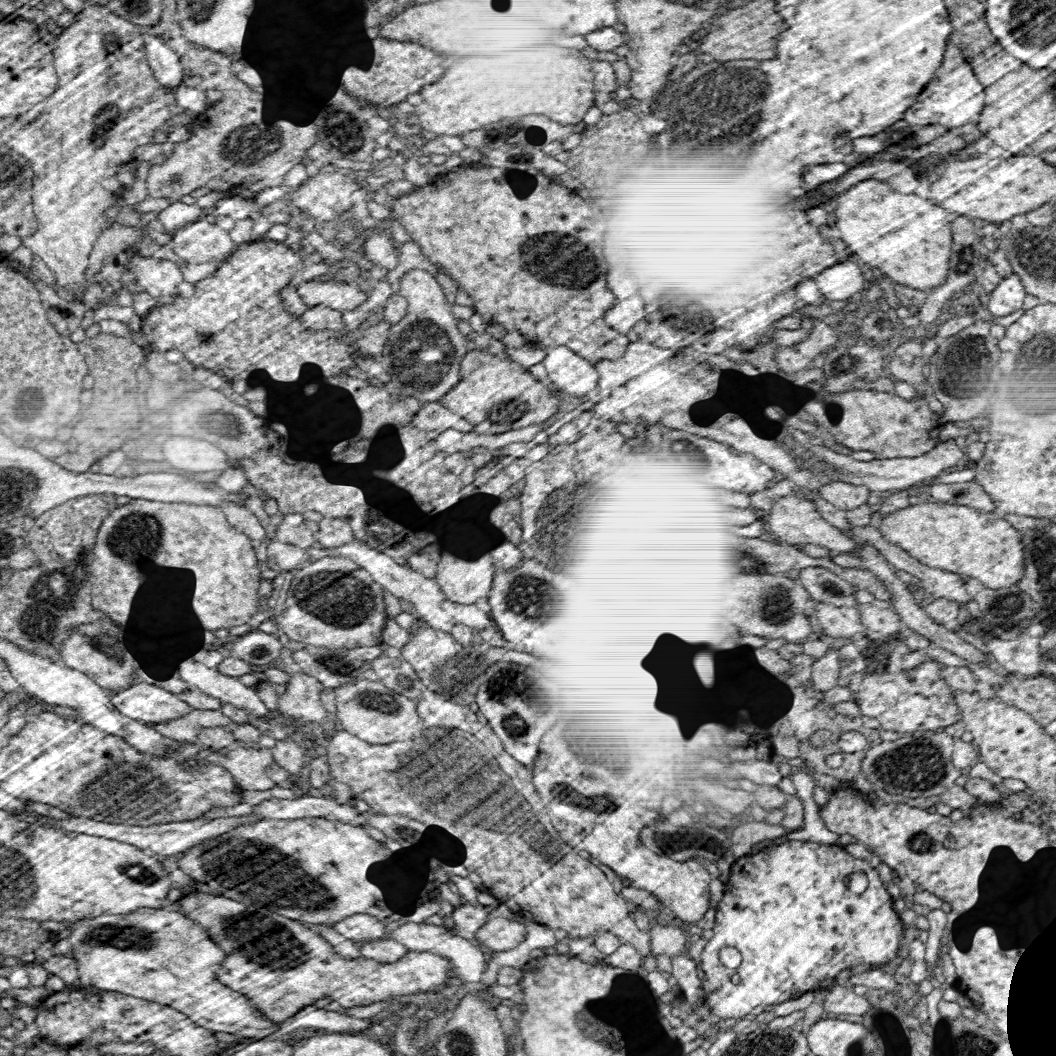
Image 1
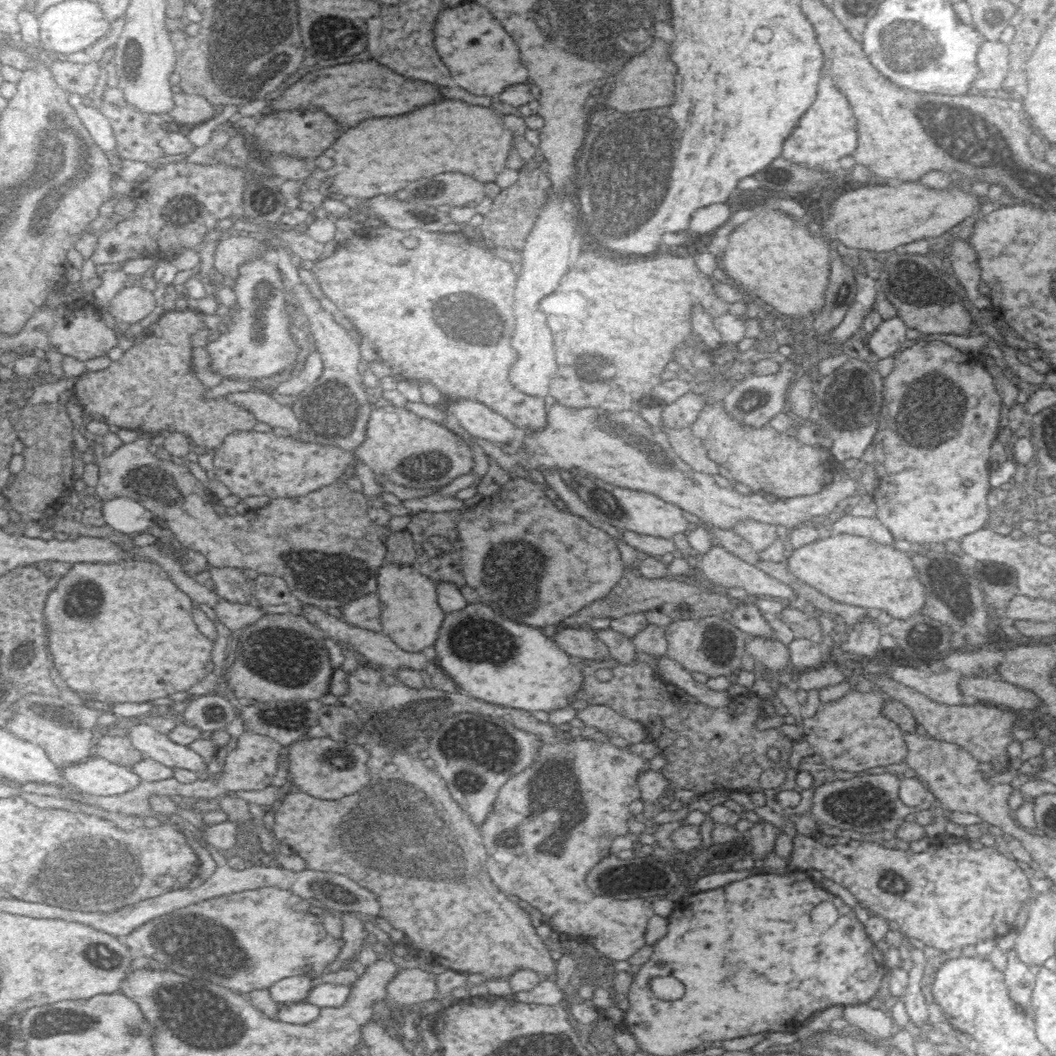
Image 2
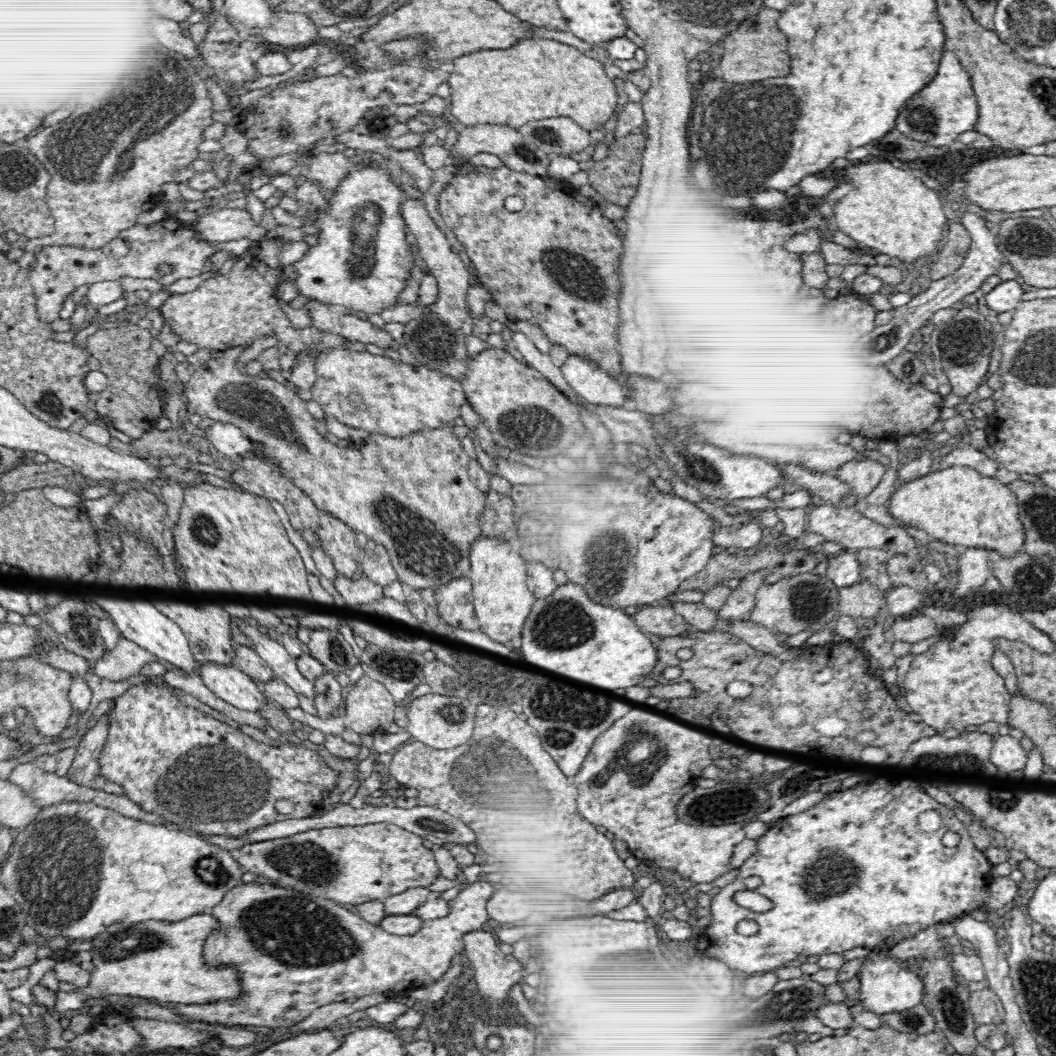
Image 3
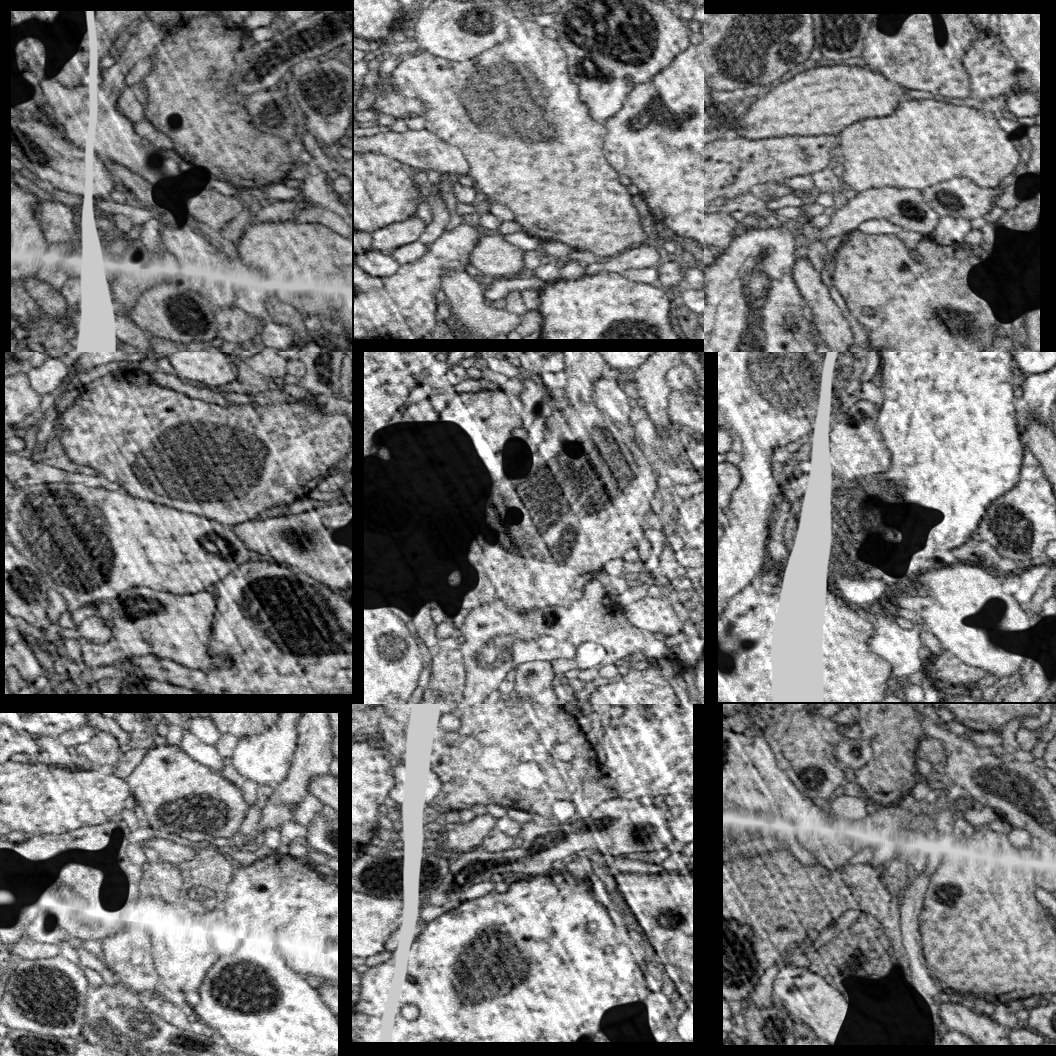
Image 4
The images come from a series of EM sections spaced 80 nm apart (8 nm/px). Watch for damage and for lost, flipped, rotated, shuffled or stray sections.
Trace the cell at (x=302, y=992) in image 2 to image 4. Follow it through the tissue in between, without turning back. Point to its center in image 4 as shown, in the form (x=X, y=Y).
(x=400, y=234)

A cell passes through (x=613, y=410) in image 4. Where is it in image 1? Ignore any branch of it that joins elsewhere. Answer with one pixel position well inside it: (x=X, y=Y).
(x=165, y=63)

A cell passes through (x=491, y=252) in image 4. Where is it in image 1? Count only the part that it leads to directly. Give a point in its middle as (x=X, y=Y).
(x=501, y=935)

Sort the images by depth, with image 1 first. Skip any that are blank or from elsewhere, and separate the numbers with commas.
1, 2, 3, 4

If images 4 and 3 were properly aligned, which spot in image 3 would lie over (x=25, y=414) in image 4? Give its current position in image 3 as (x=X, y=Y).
(x=59, y=723)

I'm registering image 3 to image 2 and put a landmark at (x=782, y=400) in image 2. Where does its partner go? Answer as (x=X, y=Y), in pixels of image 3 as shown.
(x=899, y=346)

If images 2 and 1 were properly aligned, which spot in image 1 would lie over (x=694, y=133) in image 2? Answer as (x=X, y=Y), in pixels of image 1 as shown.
(x=799, y=88)

